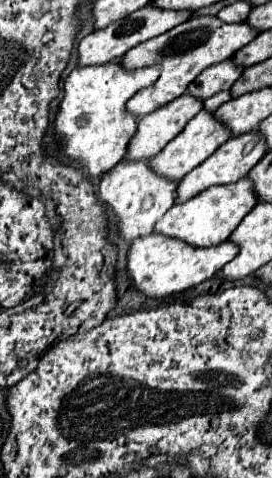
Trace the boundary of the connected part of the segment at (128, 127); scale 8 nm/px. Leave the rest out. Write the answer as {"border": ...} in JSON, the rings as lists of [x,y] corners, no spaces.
{"border":[[[121,61],[77,67],[65,81],[65,97],[55,119],[55,133],[67,143],[65,155],[77,159],[89,175],[97,177],[117,165],[127,153],[127,145],[137,131],[137,117],[125,109],[125,103],[143,87],[159,79],[159,67],[125,69]]]}

